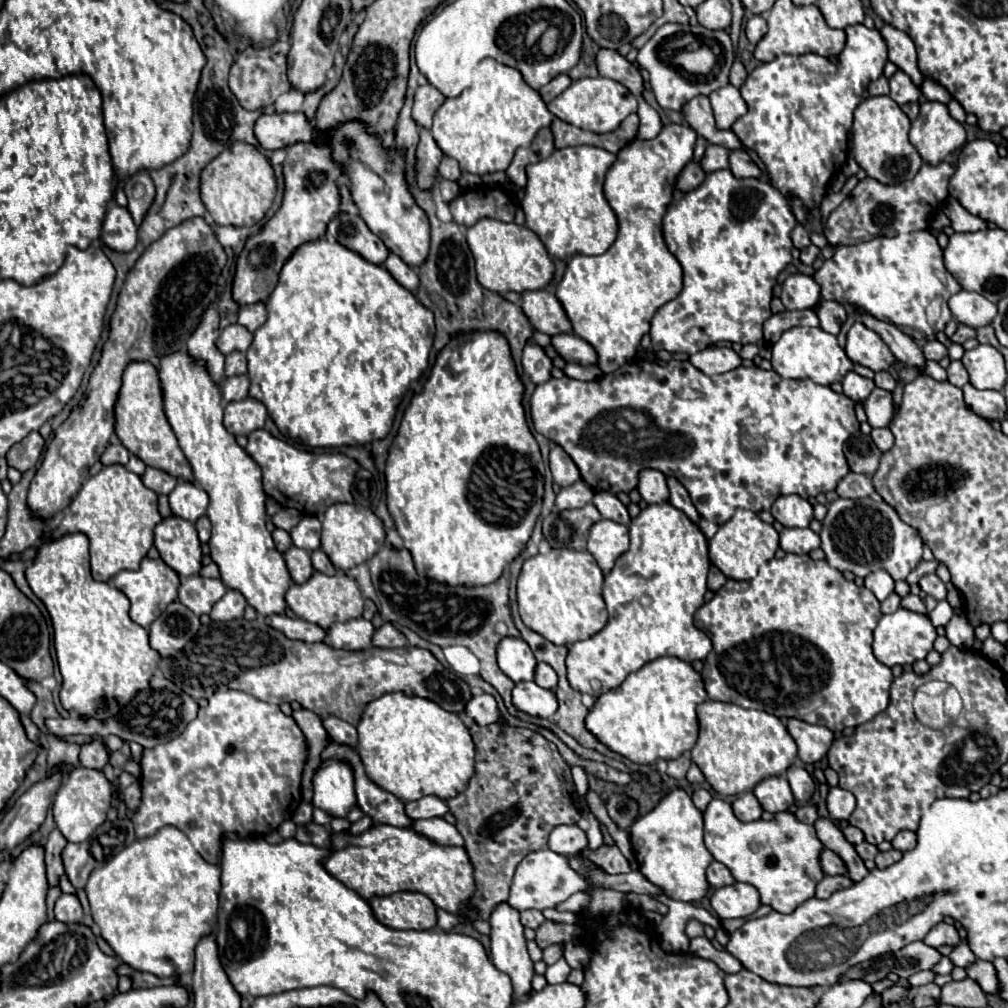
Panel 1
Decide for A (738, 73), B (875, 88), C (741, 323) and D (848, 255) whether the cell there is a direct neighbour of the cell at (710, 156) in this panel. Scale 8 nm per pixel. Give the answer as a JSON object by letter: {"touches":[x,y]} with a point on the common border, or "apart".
{"A":"apart","B":"apart","C":{"touches":[716,170]},"D":"apart"}

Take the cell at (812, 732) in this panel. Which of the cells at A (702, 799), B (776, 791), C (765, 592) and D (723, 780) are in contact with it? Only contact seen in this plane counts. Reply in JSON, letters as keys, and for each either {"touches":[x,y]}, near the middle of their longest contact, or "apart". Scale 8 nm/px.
{"A":"apart","B":"apart","C":{"touches":[812,723]},"D":{"touches":[793,740]}}

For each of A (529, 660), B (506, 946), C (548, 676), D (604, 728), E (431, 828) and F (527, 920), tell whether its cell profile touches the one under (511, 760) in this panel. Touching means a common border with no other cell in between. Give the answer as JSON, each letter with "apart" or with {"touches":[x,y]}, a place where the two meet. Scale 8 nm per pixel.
{"A":"apart","B":{"touches":[494,908]},"C":"apart","D":"apart","E":{"touches":[460,834]},"F":"apart"}

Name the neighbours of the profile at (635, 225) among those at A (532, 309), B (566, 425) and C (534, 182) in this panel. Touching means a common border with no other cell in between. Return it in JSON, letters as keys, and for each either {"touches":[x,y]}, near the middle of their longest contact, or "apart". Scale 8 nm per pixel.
{"A":{"touches":[562,309]},"B":{"touches":[620,366]},"C":{"touches":[610,209]}}

